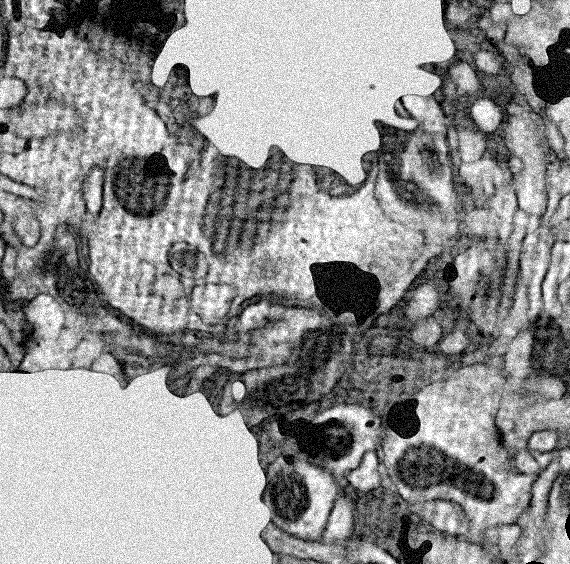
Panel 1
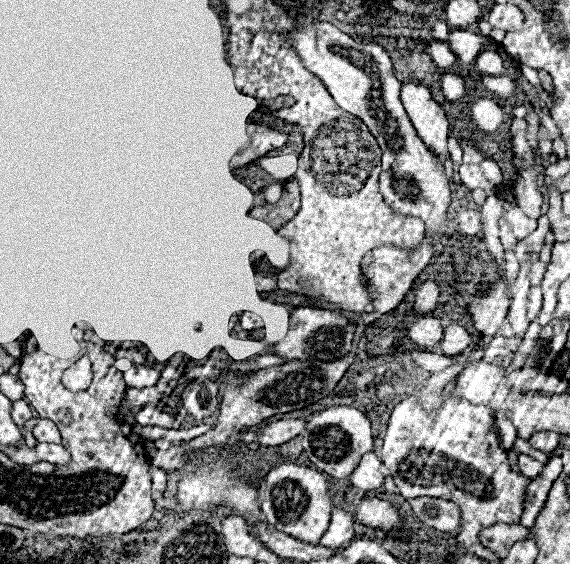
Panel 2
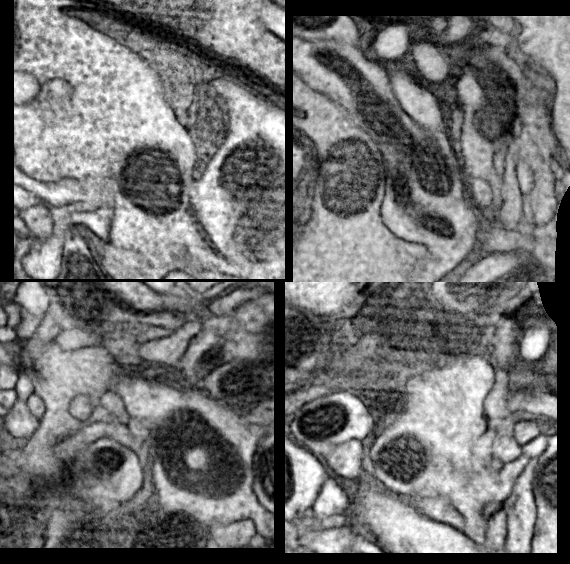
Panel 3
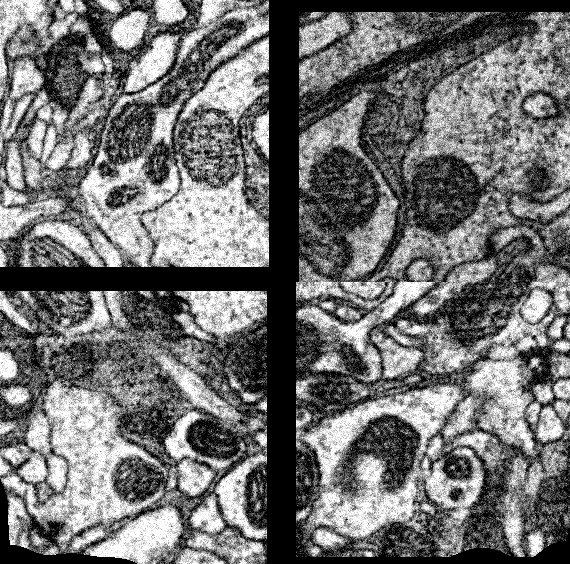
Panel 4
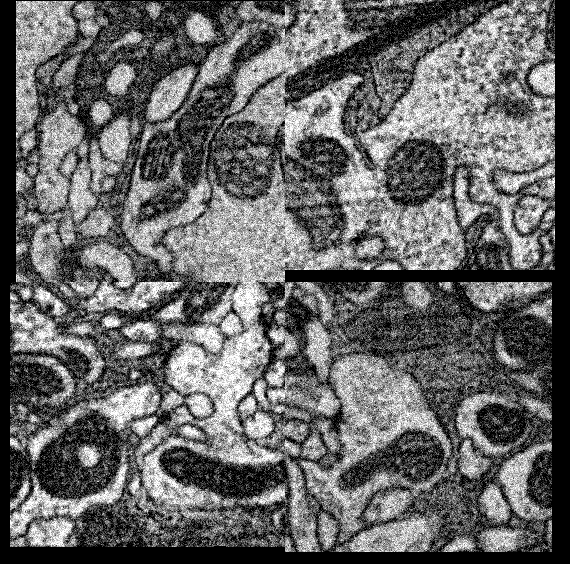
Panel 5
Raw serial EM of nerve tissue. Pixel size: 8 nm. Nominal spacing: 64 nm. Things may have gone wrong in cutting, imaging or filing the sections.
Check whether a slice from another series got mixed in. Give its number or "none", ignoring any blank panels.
none

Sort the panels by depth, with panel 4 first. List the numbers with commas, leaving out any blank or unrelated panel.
4, 3, 5, 1, 2

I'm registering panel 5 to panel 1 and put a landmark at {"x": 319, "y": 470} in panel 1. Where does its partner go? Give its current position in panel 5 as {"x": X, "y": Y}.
{"x": 517, "y": 458}

